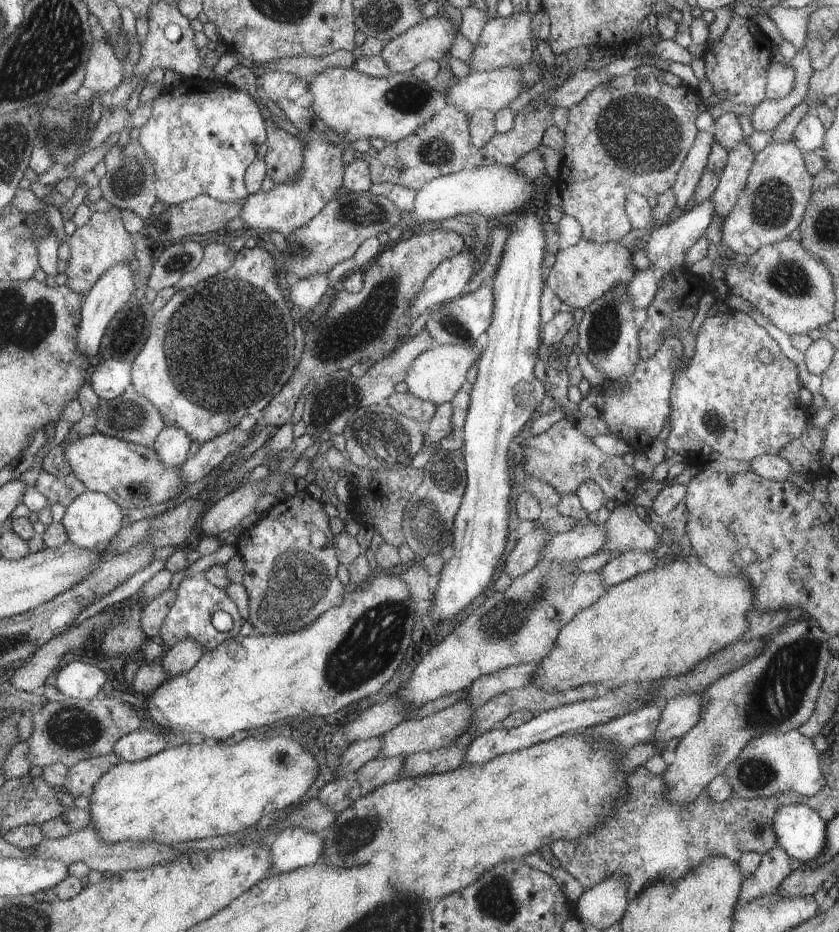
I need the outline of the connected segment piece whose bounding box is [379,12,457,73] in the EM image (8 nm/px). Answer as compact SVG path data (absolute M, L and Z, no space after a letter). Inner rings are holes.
M444 12L442 15L434 15L420 21L406 32L385 43L379 56L386 61L394 73L408 73L416 64L420 64L424 60L440 61L444 56L449 56L456 33L457 26L453 18Z

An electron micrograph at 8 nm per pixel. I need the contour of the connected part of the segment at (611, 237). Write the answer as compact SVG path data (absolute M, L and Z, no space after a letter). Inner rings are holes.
M650 65L632 69L628 74L611 78L606 84L591 90L577 105L569 109L569 121L565 127L564 159L554 188L555 197L562 201L563 212L573 216L582 227L583 238L595 243L620 242L630 230L631 221L626 211L627 194L635 192L646 198L659 197L672 188L678 180L682 162L698 138L696 116L698 102L702 100L698 92L686 85L672 88L656 79L660 68ZM642 76L642 83L638 82Z

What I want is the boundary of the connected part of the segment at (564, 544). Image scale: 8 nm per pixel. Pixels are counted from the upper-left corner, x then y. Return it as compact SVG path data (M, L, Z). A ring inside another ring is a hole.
M587 519L578 520L576 526L565 533L555 534L549 543L541 550L541 558L548 562L561 563L564 561L574 562L592 554L600 552L606 540L606 533L603 524L595 524Z

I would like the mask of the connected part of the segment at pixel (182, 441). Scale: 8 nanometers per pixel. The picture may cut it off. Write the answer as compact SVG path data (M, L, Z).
M167 427L159 434L153 449L166 466L178 469L188 460L191 443L184 429Z

